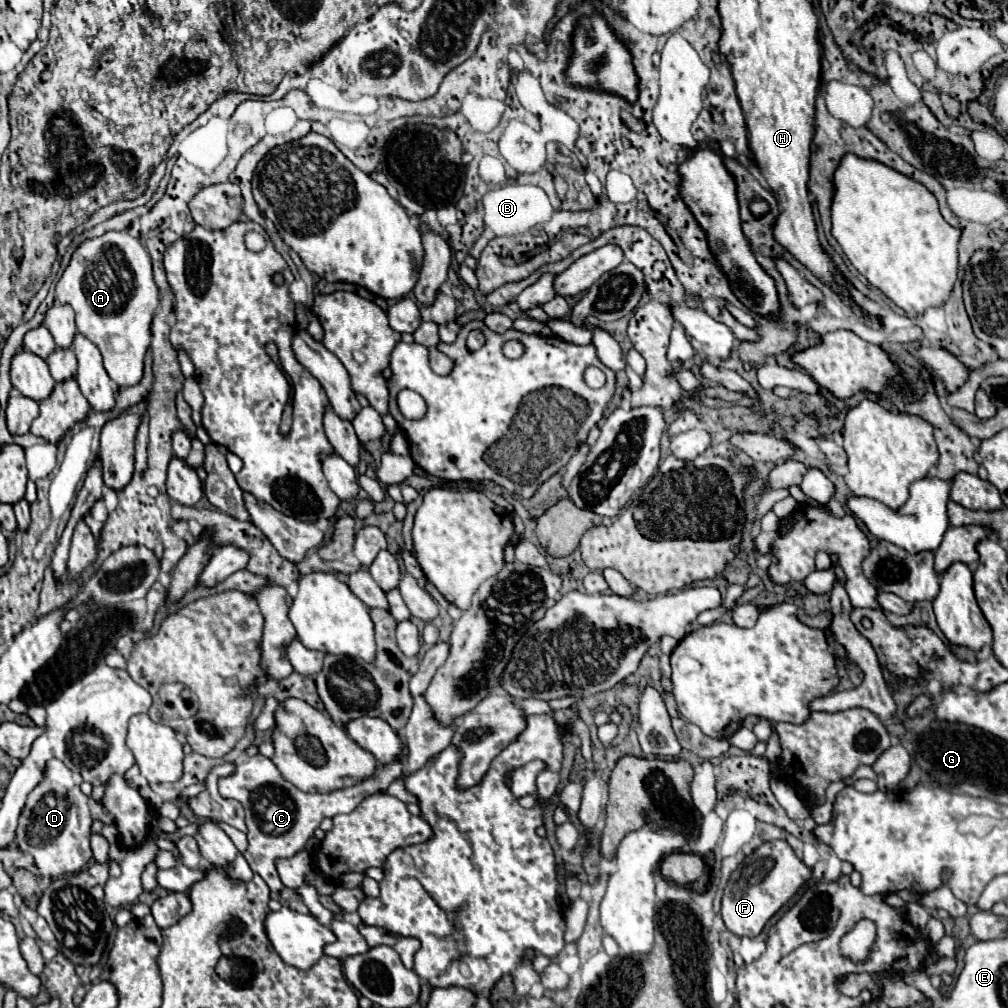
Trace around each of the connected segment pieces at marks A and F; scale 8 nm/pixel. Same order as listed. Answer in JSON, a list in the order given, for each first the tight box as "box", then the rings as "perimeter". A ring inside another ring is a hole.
[{"box":[56,232,158,386],"perimeter":[[[106,232],[100,238],[86,240],[72,254],[72,260],[56,284],[56,300],[60,304],[72,306],[76,312],[76,326],[82,336],[92,340],[104,358],[104,368],[108,376],[120,386],[134,386],[142,380],[144,374],[144,356],[148,344],[152,340],[152,318],[158,310],[158,286],[152,276],[152,260],[148,250],[140,244],[140,240],[132,238],[128,232]]]},{"box":[722,840,812,938],"perimeter":[[[786,840],[764,842],[742,862],[740,876],[738,868],[728,880],[722,898],[722,920],[736,936],[754,938],[762,932],[764,924],[796,894],[796,890],[812,876],[812,870],[794,854]]]}]

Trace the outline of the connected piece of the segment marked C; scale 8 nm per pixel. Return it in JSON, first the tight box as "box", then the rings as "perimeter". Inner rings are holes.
{"box":[218,754,404,892],"perimeter":[[[262,754],[248,756],[246,760],[238,760],[236,770],[232,776],[224,776],[218,780],[218,792],[224,798],[238,800],[246,812],[246,826],[248,826],[248,848],[244,852],[246,862],[250,868],[268,884],[272,892],[282,888],[276,872],[278,858],[290,858],[298,854],[306,842],[314,836],[314,830],[320,826],[324,818],[334,818],[336,814],[352,812],[364,798],[374,792],[386,790],[388,784],[402,776],[404,760],[396,760],[388,766],[378,766],[376,776],[372,780],[364,780],[352,788],[342,788],[336,792],[302,792],[294,784],[282,778],[274,762]]]}

